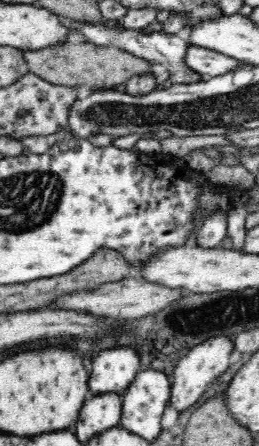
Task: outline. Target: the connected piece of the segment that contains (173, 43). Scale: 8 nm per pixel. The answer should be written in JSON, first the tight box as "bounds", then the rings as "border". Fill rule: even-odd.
{"bounds":[62,19,203,84],"border":[[[62,19],[62,24],[66,26],[68,35],[78,35],[78,39],[84,37],[84,42],[99,47],[114,47],[120,50],[126,50],[127,53],[132,53],[136,57],[147,60],[152,63],[160,63],[170,71],[171,82],[173,84],[200,82],[203,77],[188,68],[184,64],[184,57],[189,49],[189,43],[184,34],[181,33],[166,33],[161,31],[143,32],[143,29],[126,29],[117,21],[76,21],[75,19]]]}

